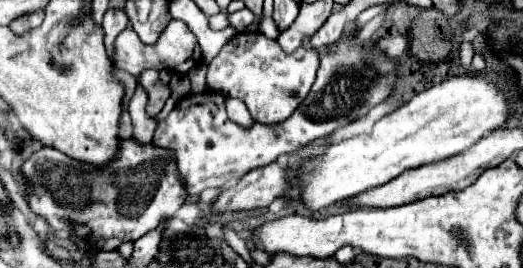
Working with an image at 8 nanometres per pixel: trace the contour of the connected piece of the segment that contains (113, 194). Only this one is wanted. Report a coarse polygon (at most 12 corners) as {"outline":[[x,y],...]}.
{"outline":[[121,142],[109,168],[41,148],[29,208],[99,250],[171,218],[187,190],[173,152]]}

